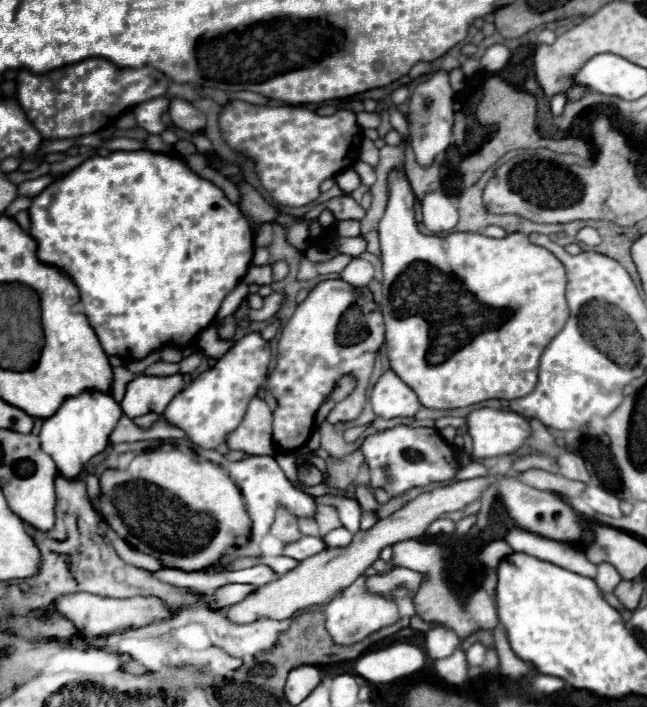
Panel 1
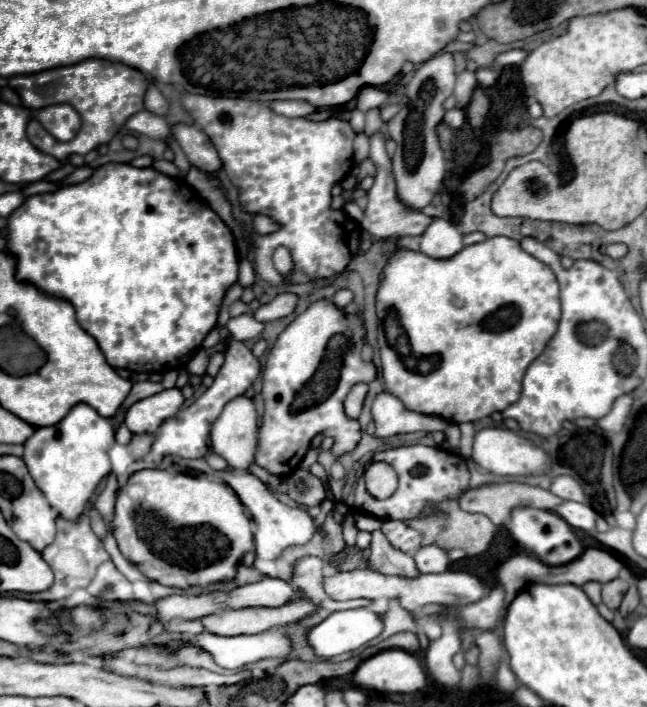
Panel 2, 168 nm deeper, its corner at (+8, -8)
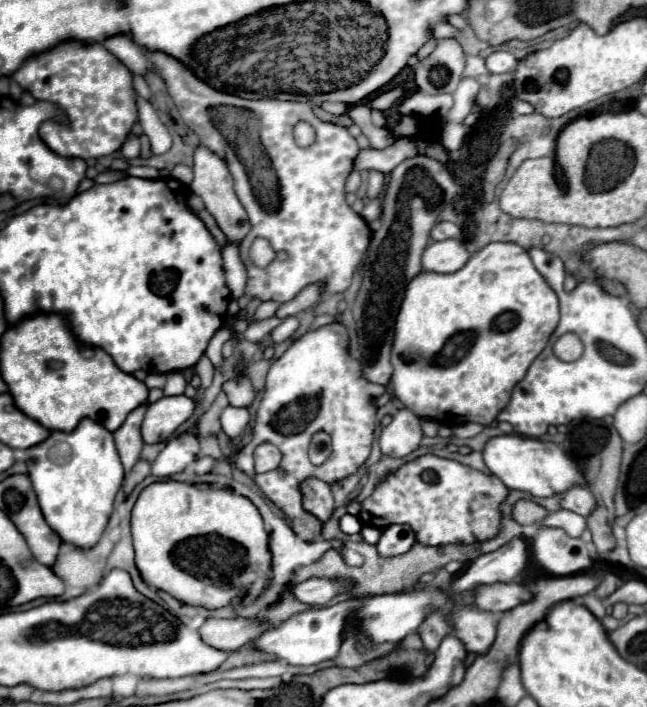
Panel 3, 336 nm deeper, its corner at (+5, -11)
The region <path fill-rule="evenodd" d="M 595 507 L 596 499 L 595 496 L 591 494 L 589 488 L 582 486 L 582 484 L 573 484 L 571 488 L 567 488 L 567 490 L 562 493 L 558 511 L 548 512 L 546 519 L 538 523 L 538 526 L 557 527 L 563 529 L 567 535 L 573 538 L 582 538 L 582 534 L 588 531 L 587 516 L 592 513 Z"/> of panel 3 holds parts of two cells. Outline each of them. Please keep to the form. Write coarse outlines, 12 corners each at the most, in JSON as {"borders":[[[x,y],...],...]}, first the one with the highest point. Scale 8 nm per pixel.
{"borders":[[[573,484],[562,493],[560,508],[587,518],[595,507],[588,487]],[[562,508],[538,526],[563,529],[573,538],[588,531],[584,515]]]}

